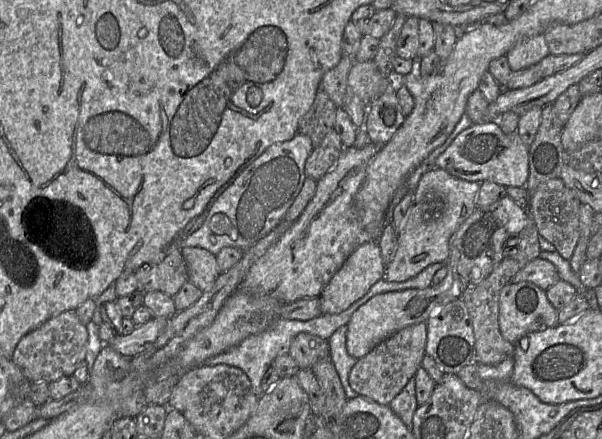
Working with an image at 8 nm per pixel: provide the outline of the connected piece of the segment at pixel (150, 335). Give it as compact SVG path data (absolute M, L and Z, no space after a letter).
M152 317L147 323L136 326L128 335L116 334L109 346L121 355L133 357L151 347L164 331L168 319Z

